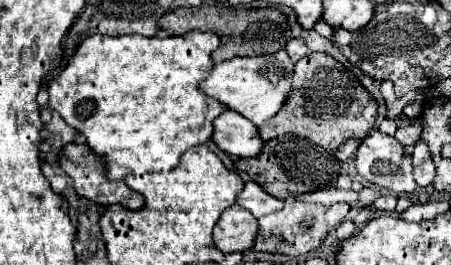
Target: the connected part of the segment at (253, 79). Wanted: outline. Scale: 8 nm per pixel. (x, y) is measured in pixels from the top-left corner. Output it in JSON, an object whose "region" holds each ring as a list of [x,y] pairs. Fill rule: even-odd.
{"region":[[[277,51],[261,57],[235,57],[231,61],[215,63],[209,77],[199,83],[199,89],[205,95],[217,99],[227,109],[241,113],[253,125],[261,125],[271,119],[283,105],[291,87],[293,63],[285,51]]]}

